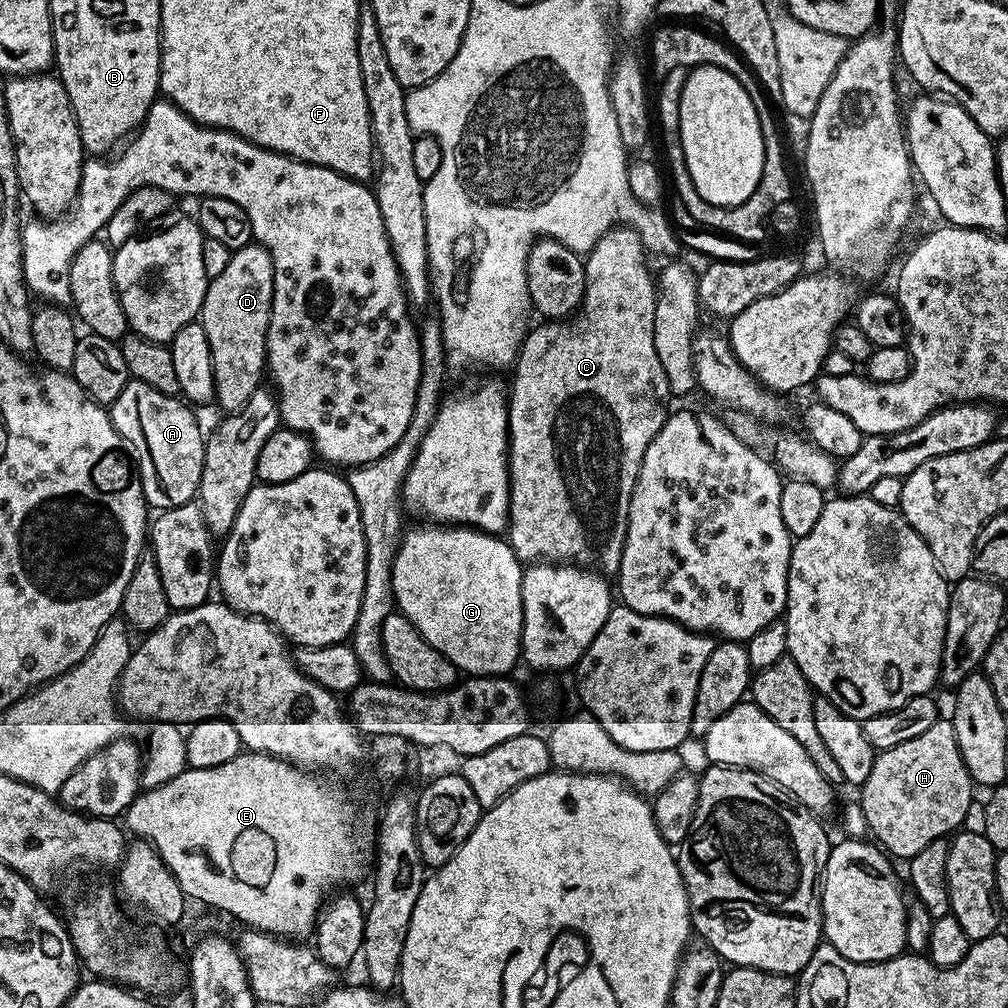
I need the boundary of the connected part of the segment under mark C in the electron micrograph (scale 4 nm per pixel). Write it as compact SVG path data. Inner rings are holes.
M627 226L609 228L602 238L598 238L598 242L584 260L584 302L578 309L579 315L567 322L540 322L544 324L538 325L536 329L533 327L520 341L520 350L516 353L516 362L511 369L512 389L509 387L506 392L510 484L506 539L522 562L567 562L581 568L593 569L608 578L615 577L620 571L628 529L630 498L640 473L642 458L646 454L646 446L650 446L654 434L662 430L664 419L670 415L666 370L662 368L655 350L654 310L658 288L654 283L653 273L652 276L648 273L648 264L644 261L644 256L646 257L646 249L637 232Z

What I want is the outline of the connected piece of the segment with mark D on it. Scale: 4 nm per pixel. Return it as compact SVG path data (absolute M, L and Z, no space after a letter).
M255 242L235 249L222 274L211 277L204 301L200 307L199 324L206 330L206 338L210 342L210 358L214 362L214 386L216 387L215 403L221 404L225 413L236 412L250 394L262 386L260 379L266 376L266 338L267 327L270 326L271 300L274 294L274 266L271 256L263 244Z

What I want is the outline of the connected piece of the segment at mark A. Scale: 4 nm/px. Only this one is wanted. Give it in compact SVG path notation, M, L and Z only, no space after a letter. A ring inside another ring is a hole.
M129 379L110 411L118 434L126 438L132 449L132 459L140 471L144 501L156 510L193 503L200 491L206 439L192 413L195 411L183 399L162 394L154 390L154 386L134 379Z

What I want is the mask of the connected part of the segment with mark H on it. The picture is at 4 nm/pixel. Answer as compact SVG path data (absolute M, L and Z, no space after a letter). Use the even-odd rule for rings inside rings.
M941 718L934 726L930 726L930 730L926 730L926 734L910 738L910 742L902 742L902 746L894 746L877 755L874 766L870 769L870 778L859 785L858 803L865 815L868 832L872 836L876 835L875 843L889 857L901 856L901 861L907 862L914 854L918 854L918 850L930 846L930 842L945 839L963 825L960 823L967 818L968 811L972 808L972 791L974 785L966 770L966 762L962 762L952 721Z

